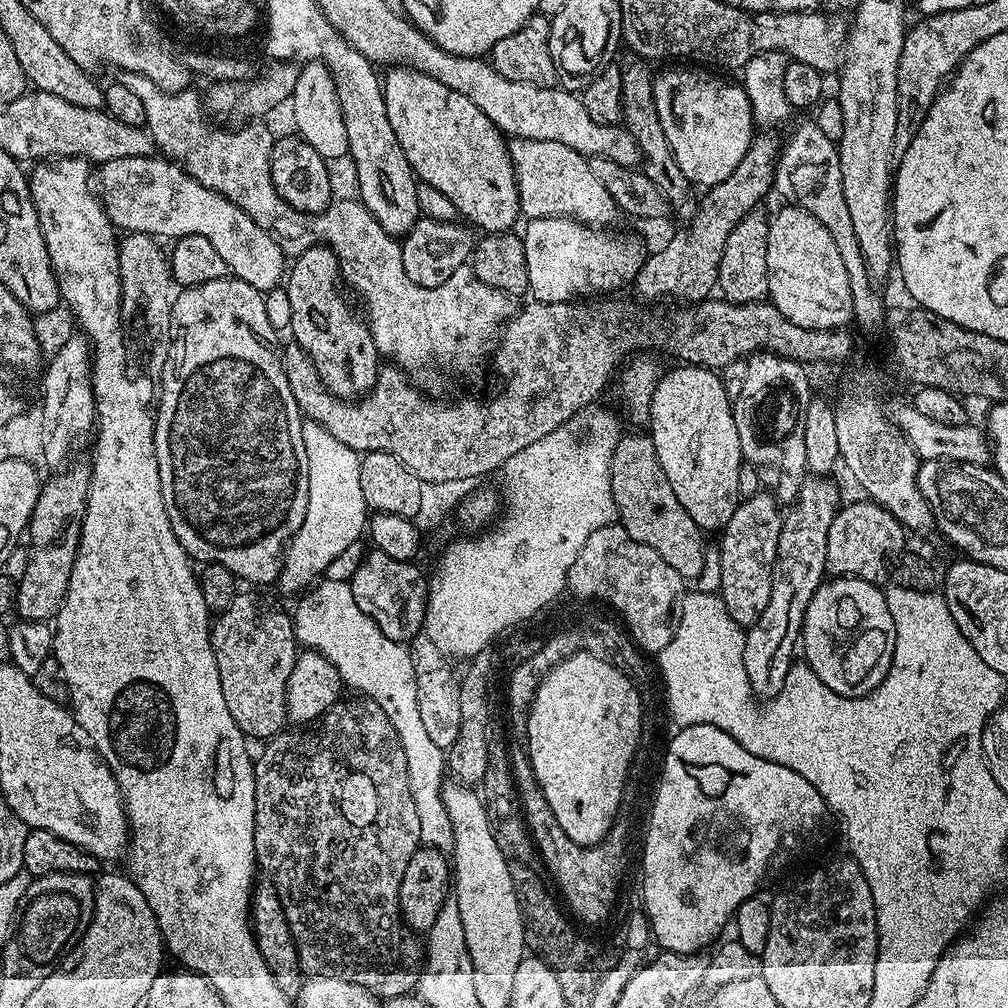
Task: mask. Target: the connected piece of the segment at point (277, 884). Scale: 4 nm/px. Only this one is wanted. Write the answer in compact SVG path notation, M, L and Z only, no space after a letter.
M357 695L356 700L341 698L334 706L330 706L311 726L292 726L263 745L264 753L254 760L256 770L255 790L255 832L254 846L256 863L259 871L266 875L267 883L274 886L278 898L282 902L282 910L286 914L286 922L290 922L290 934L296 943L300 967L308 976L322 978L342 978L342 982L354 982L363 988L369 988L375 996L391 998L409 995L420 983L420 973L426 955L425 945L421 937L413 932L400 919L400 887L406 874L406 866L410 858L414 858L416 849L421 847L420 827L418 826L418 810L414 810L414 798L410 798L410 774L406 766L406 750L402 750L402 742L398 742L398 734L394 726L390 726L390 718L386 718L382 706L368 697Z

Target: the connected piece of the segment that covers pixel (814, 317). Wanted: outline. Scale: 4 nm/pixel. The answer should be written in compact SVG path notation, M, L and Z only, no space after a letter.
M784 206L768 222L766 238L767 299L794 326L826 330L843 328L852 320L850 278L838 254L838 245L830 238L830 230L801 208Z

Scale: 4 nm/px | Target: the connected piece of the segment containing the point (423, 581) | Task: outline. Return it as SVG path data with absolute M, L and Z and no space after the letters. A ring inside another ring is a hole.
M372 550L364 557L364 561L354 570L350 581L354 602L358 602L362 614L366 614L386 634L386 638L409 642L421 635L424 626L424 615L428 609L429 581L416 569L415 563L398 558L390 558L390 554Z

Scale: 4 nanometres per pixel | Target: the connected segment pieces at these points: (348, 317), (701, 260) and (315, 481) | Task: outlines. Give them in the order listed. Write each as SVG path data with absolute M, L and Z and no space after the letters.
M315 244L301 256L291 261L286 272L286 285L288 284L288 308L292 311L292 336L295 343L301 344L310 354L314 362L314 370L318 370L320 381L342 400L355 400L371 390L376 381L376 375L382 367L380 351L374 346L374 338L368 329L368 321L359 311L348 305L346 297L340 293L342 277L340 263L331 248L322 244Z
M753 135L752 145L748 147L746 154L742 154L742 162L738 162L738 166L734 166L730 178L718 182L703 193L704 201L701 204L699 201L690 223L685 227L689 228L685 232L678 233L677 236L670 237L653 256L651 253L645 259L644 264L640 267L640 273L634 281L634 289L636 288L637 294L642 299L664 300L667 296L673 296L676 300L684 300L680 302L699 302L713 295L720 278L720 263L722 262L722 250L726 250L726 238L730 238L730 230L734 230L734 226L738 226L738 222L742 222L742 218L747 212L759 209L761 207L760 199L767 192L773 191L780 149L781 145L778 140L776 144L774 137Z
M305 419L302 426L302 446L306 446L308 467L306 518L286 545L278 581L278 588L295 594L303 593L309 585L319 581L326 566L330 566L350 542L361 539L366 532L366 505L358 478L361 453L338 442L330 430L310 419Z

